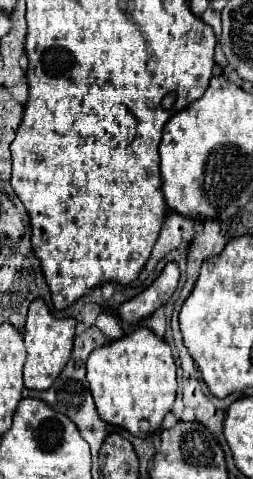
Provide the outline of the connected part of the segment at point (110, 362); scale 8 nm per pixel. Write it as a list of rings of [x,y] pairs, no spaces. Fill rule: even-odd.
[[[137,328],[89,354],[87,380],[101,420],[145,438],[161,428],[163,416],[173,406],[177,392],[177,366],[171,346],[163,338],[149,328]],[[143,420],[149,424],[149,430],[141,428]]]

